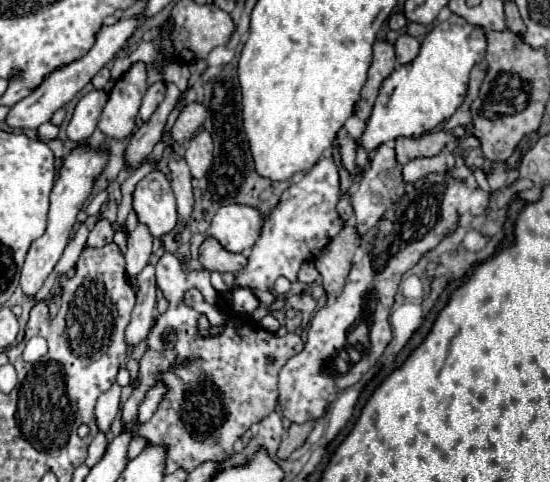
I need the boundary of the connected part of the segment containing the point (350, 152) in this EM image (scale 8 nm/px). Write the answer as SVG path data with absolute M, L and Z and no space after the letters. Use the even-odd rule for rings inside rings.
M350 140L344 146L340 146L340 154L342 154L342 164L346 166L346 170L352 176L362 174L362 168L358 168L358 164L356 164L356 142L354 140Z

